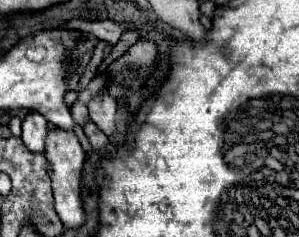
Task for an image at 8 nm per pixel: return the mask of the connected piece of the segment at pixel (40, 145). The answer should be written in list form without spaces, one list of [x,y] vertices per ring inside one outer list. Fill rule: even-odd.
[[[32,112],[22,122],[22,142],[28,150],[36,154],[44,154],[46,150],[46,136],[48,136],[48,122],[42,114]]]

